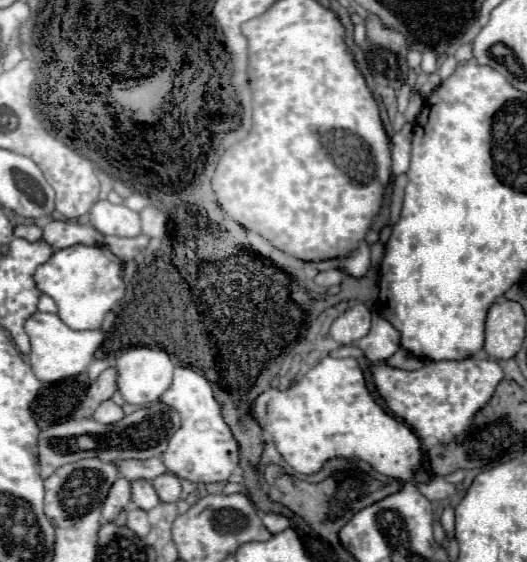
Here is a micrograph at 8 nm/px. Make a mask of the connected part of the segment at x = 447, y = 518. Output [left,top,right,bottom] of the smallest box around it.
[441,508,455,538]

